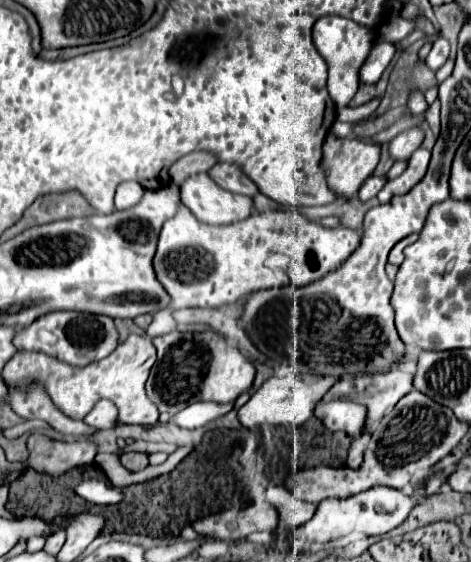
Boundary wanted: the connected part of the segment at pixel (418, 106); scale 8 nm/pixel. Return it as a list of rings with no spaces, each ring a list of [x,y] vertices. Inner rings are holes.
[[[412,90],[410,92],[410,98],[408,98],[408,104],[406,106],[408,106],[408,110],[412,114],[422,114],[422,112],[428,110],[428,104],[424,104],[424,96],[422,96],[420,90]]]

